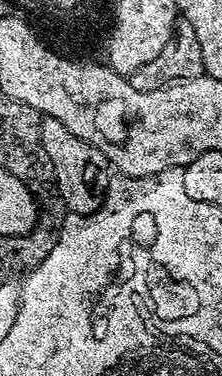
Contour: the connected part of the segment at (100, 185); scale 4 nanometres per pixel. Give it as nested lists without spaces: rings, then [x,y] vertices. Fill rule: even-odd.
[[[44,116],[39,125],[41,146],[44,147],[49,162],[53,162],[55,191],[64,209],[76,216],[87,216],[96,212],[103,204],[105,181],[108,179],[107,172],[109,173],[105,154],[101,154],[101,150],[97,150],[89,142],[77,138],[77,134],[73,134],[73,130],[66,128],[63,123],[57,122],[57,118]]]

